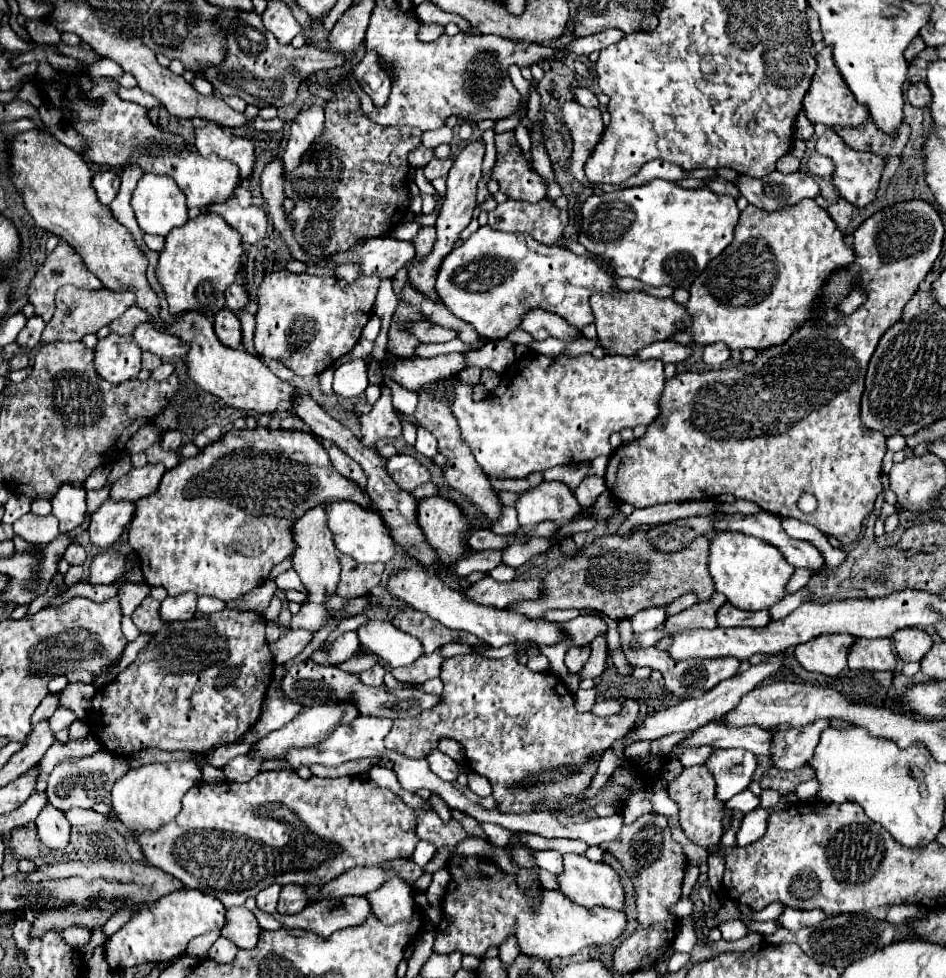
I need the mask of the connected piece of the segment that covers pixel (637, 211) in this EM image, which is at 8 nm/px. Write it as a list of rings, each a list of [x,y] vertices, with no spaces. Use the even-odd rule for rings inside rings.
[[[656,179],[642,187],[590,195],[582,203],[578,243],[582,243],[590,253],[602,257],[618,277],[634,277],[652,287],[670,285],[674,289],[688,289],[692,281],[704,271],[704,267],[732,243],[738,215],[740,211],[730,195],[716,195],[708,187],[684,189],[676,183]]]

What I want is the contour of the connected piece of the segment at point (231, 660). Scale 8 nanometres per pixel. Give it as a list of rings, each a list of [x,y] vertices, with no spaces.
[[[146,597],[134,611],[132,621],[140,631],[152,635],[152,641],[114,681],[94,693],[92,709],[86,715],[92,735],[104,749],[122,757],[130,757],[150,747],[162,751],[186,749],[192,753],[206,753],[218,745],[238,741],[258,721],[274,671],[274,659],[264,637],[266,619],[260,613],[224,609],[190,621],[164,621],[160,617],[160,601]]]

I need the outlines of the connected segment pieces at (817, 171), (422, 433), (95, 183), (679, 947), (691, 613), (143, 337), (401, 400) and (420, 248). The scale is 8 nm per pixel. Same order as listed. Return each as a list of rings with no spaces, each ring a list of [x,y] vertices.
[[[814,151],[814,153],[810,155],[810,159],[808,159],[808,169],[810,169],[810,173],[816,175],[816,177],[822,177],[822,179],[826,179],[826,181],[832,181],[834,163],[832,163],[828,157],[824,157],[824,155],[816,153],[816,151]]]
[[[418,427],[418,439],[416,439],[416,451],[424,457],[434,457],[438,453],[438,447],[436,447],[436,439],[430,431],[426,431],[424,427]]]
[[[96,171],[92,175],[92,187],[102,205],[110,205],[120,189],[120,175],[116,171]]]
[[[690,917],[682,919],[680,933],[676,935],[672,945],[674,945],[674,951],[682,951],[682,953],[690,953],[692,947],[696,945],[696,933],[694,933],[694,927],[690,923]]]
[[[714,593],[706,603],[696,603],[686,611],[668,617],[660,627],[668,629],[668,633],[678,633],[684,629],[716,629],[716,611],[726,603],[726,597]]]
[[[150,323],[138,325],[134,331],[134,339],[142,351],[150,351],[164,359],[184,357],[188,353],[188,345],[182,339],[178,339],[170,333],[162,333],[162,331],[154,329]]]
[[[382,375],[382,383],[386,383],[390,387],[390,391],[392,391],[394,409],[398,409],[398,411],[402,411],[406,415],[414,415],[414,409],[418,405],[418,395],[414,391],[404,389],[400,383],[396,383],[388,375]]]
[[[422,227],[422,229],[418,231],[418,235],[416,235],[414,241],[412,241],[414,247],[416,247],[416,257],[418,257],[418,259],[422,259],[422,257],[426,257],[426,255],[430,253],[434,239],[436,239],[434,227]]]

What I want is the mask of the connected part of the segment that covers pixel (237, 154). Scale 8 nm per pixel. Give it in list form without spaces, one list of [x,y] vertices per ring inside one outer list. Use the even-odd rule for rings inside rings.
[[[206,123],[206,127],[194,129],[194,145],[200,155],[216,153],[222,159],[228,159],[240,167],[240,179],[248,179],[254,167],[254,145],[250,139],[236,137],[228,129]]]

